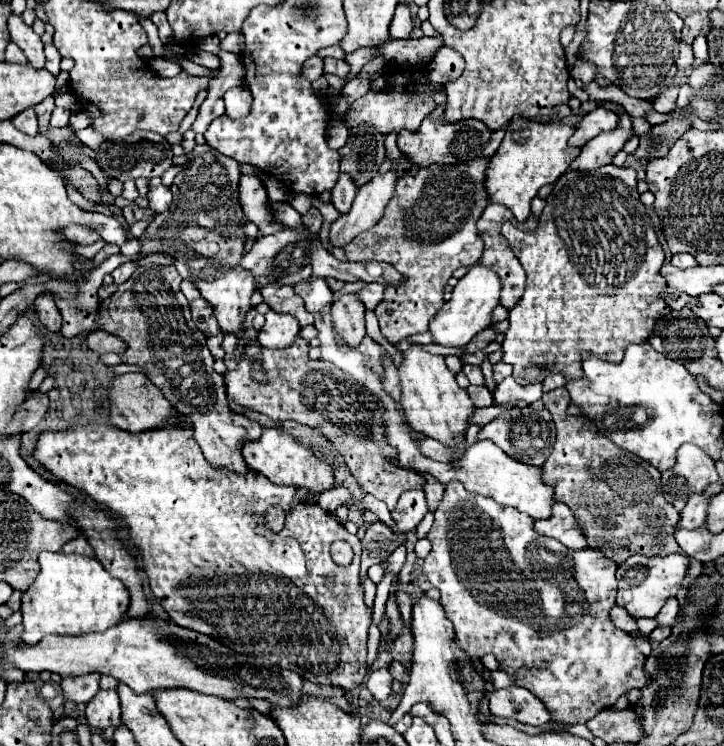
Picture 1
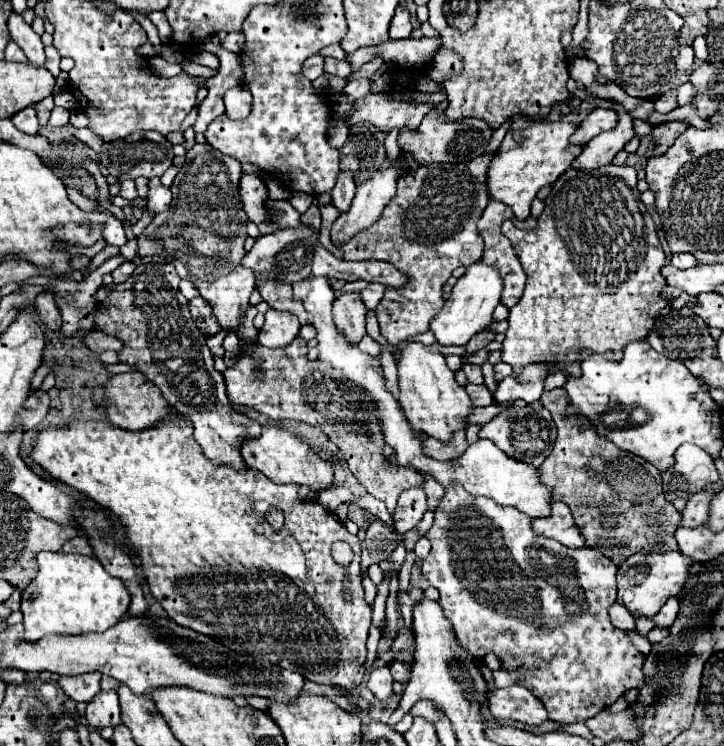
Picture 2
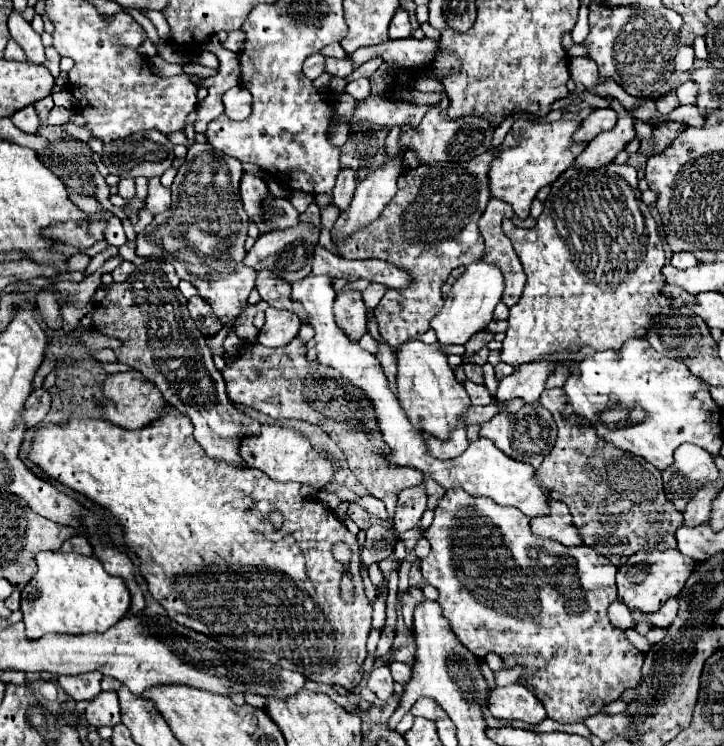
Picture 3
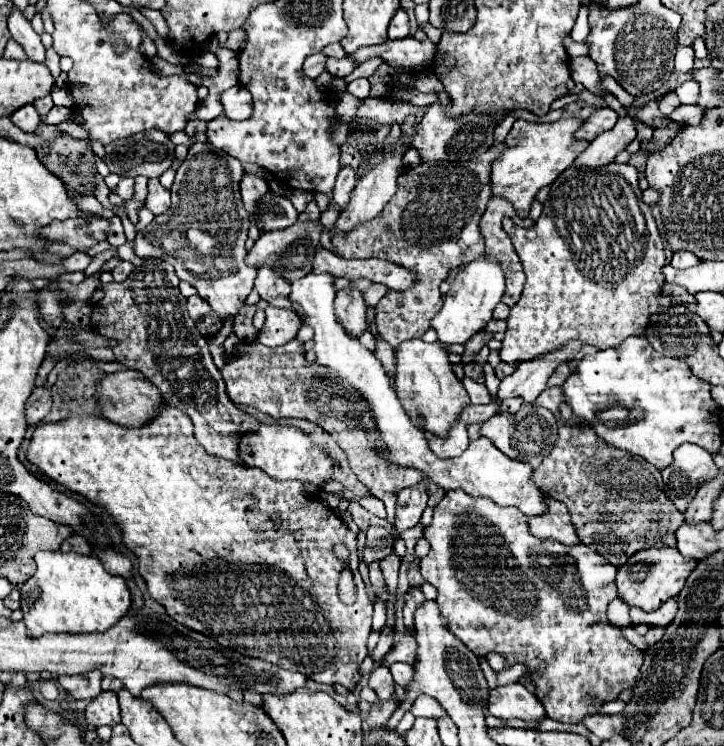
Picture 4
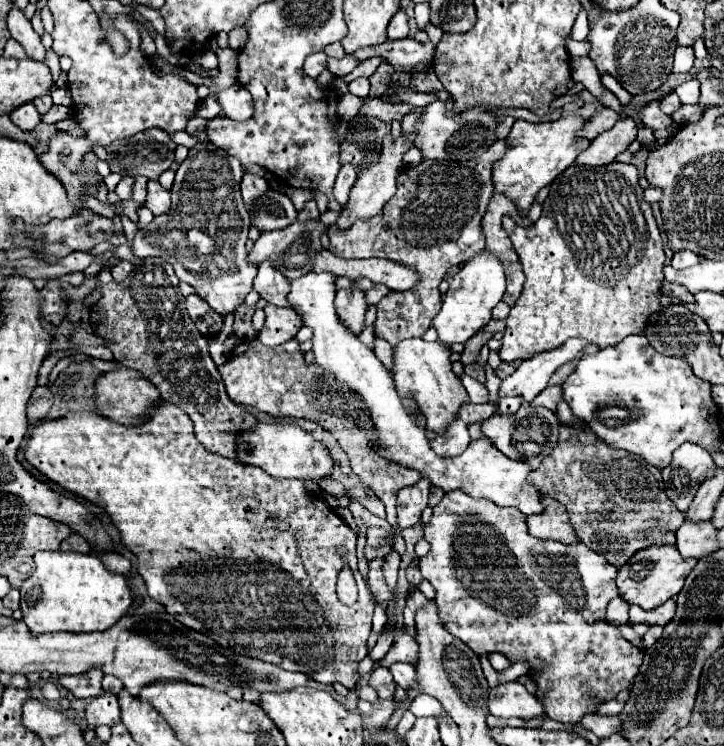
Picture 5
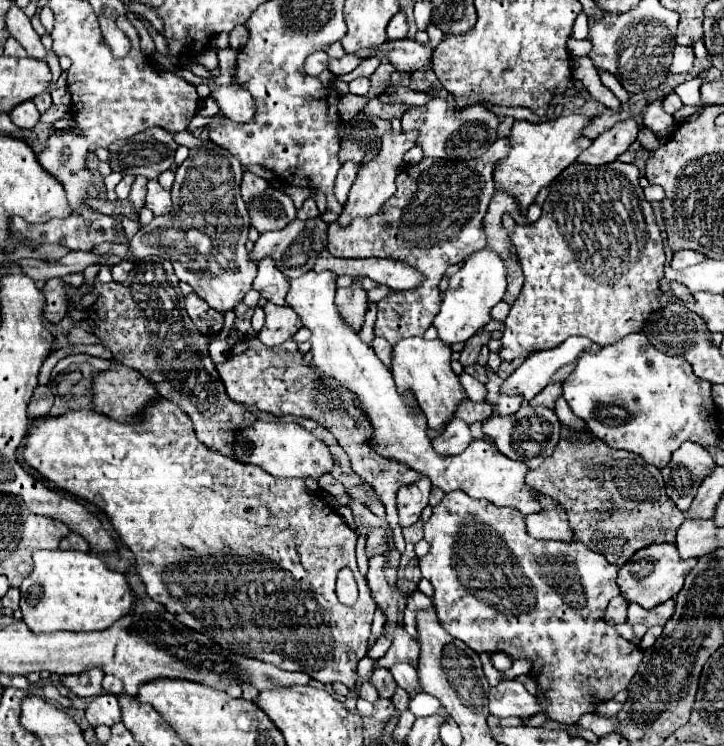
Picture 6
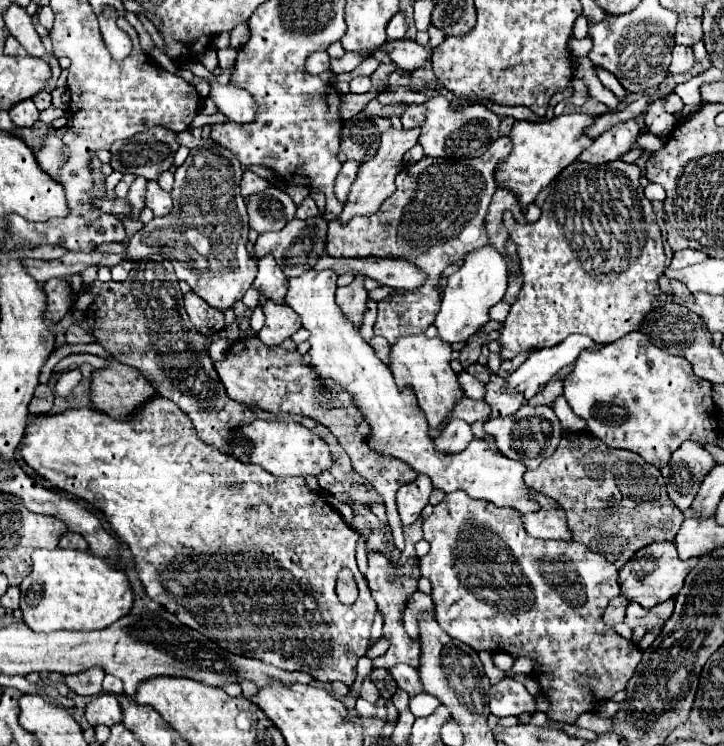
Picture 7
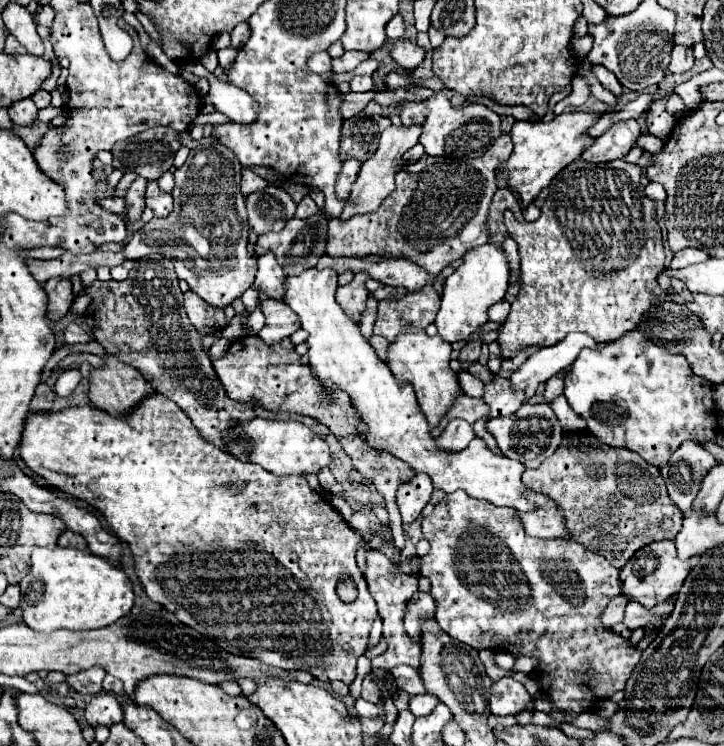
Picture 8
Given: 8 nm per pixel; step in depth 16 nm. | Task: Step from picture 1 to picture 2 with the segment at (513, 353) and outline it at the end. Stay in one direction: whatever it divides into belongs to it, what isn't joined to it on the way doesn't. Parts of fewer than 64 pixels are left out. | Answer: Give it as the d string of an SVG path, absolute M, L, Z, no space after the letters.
M606 164L592 172L570 168L554 182L534 230L518 230L512 222L502 224L502 232L528 276L520 302L510 308L510 328L502 342L502 362L514 366L514 376L520 376L528 364L546 362L552 366L552 372L562 370L566 378L578 378L582 372L580 354L584 350L592 350L594 354L612 352L612 360L620 360L628 342L648 338L654 328L650 302L666 286L664 276L660 276L664 250L656 236L652 216L640 202L636 182L636 170L630 166Z

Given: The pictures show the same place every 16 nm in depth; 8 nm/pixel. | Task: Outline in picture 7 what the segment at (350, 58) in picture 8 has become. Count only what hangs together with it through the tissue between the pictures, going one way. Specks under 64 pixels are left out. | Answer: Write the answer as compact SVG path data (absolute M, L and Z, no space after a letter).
M346 52L342 58L338 58L338 60L330 60L330 70L332 70L334 74L352 72L362 60L364 60L364 56L360 56L358 52Z

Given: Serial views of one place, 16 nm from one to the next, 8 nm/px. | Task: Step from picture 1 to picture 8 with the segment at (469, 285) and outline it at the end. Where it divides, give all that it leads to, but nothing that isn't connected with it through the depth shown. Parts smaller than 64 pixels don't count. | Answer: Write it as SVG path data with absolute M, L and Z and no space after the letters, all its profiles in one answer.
M484 244L480 248L474 248L472 252L466 252L462 258L462 266L446 278L446 286L442 292L442 308L434 320L440 338L448 344L468 340L476 328L486 324L488 308L500 302L506 294L508 276L510 268L506 254L494 244Z

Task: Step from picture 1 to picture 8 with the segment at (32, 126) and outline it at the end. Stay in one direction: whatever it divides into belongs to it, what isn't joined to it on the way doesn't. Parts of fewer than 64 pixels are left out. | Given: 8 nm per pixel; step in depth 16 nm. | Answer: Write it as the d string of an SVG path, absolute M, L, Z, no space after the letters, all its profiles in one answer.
M28 98L28 100L20 100L20 102L12 104L12 108L8 108L8 114L10 114L10 118L12 118L14 124L18 124L18 126L30 126L38 118L38 108Z

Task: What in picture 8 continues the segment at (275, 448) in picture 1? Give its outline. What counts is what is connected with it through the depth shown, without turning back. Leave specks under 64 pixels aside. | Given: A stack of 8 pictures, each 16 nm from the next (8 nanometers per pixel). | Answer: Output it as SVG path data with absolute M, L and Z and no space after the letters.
M254 418L252 422L244 422L244 424L230 428L226 440L228 440L228 448L232 456L236 456L242 462L258 464L276 476L318 474L322 468L330 466L328 444L322 438L318 438L310 428L294 420L290 422L272 420L270 422L270 420Z

